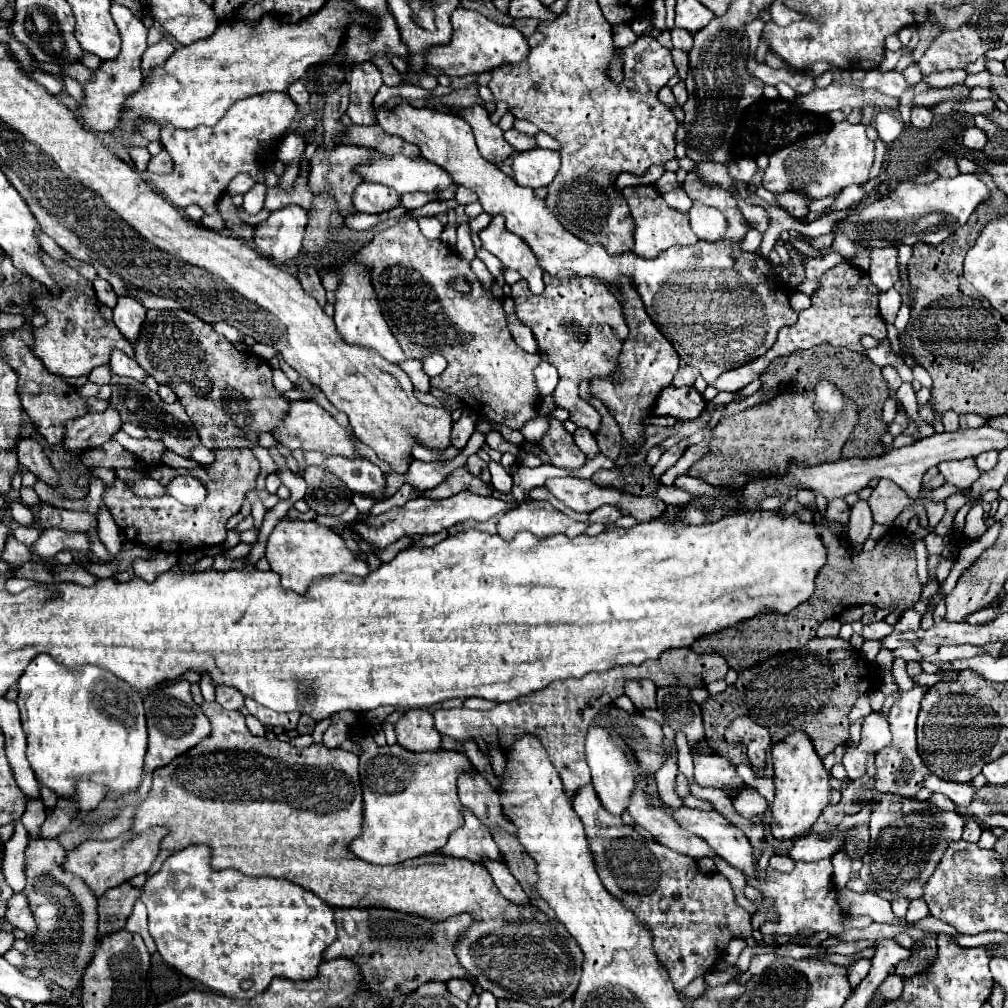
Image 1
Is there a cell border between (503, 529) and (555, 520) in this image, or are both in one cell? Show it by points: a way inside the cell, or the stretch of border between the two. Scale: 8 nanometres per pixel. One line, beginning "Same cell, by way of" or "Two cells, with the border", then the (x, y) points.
Same cell, by way of (529, 517)

